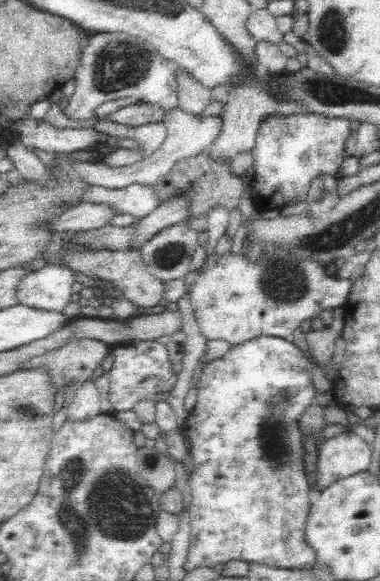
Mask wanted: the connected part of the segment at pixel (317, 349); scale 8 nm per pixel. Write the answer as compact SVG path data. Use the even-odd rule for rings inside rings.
M339 318L335 319L332 325L328 325L319 330L310 330L306 334L308 344L307 351L311 357L320 362L321 367L327 367L332 356L334 356L334 344L340 337L342 325Z

